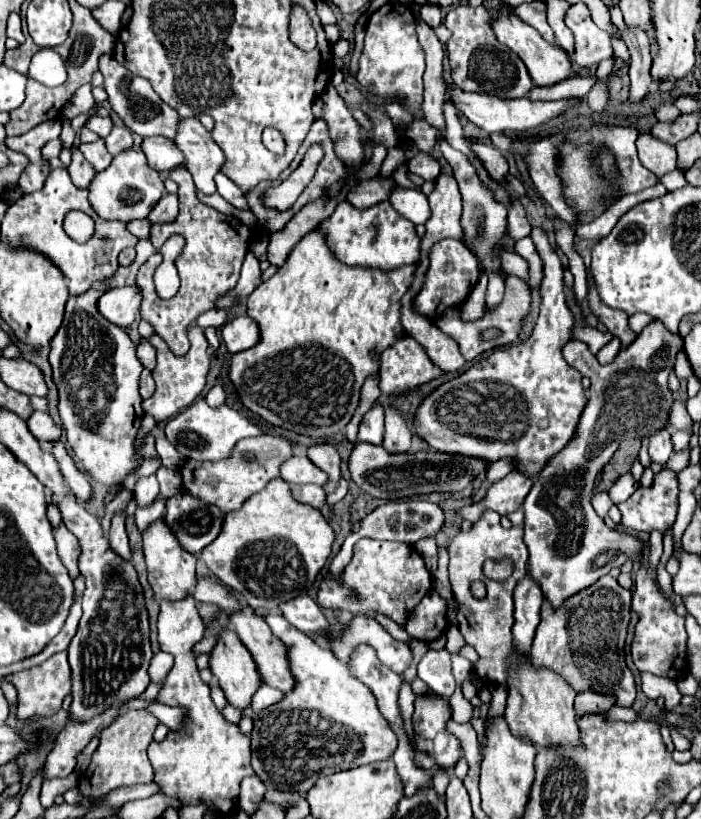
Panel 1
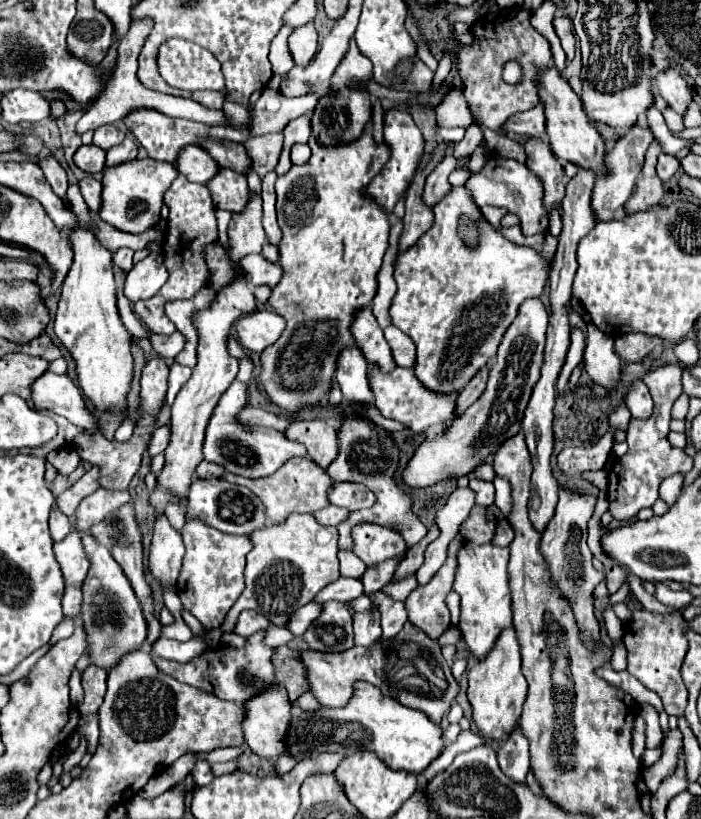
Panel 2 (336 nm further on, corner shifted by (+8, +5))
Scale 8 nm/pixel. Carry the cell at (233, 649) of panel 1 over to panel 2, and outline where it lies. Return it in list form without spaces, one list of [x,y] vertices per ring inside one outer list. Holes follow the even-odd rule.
[[[274,684],[274,688],[266,688],[262,696],[254,696],[254,700],[246,700],[242,730],[244,730],[244,738],[250,750],[262,758],[276,760],[286,750],[284,736],[286,736],[288,720],[290,720],[290,700],[282,684]]]

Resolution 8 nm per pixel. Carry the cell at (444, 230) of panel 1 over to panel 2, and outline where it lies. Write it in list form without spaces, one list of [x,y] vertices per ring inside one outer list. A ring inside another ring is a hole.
[[[386,328],[384,336],[392,348],[394,360],[402,368],[412,368],[414,366],[414,356],[416,356],[416,346],[414,342],[398,328]]]

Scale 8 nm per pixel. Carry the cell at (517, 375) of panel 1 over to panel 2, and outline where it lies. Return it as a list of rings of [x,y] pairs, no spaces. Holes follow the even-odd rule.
[[[396,368],[390,374],[382,374],[378,370],[370,372],[370,386],[374,392],[374,404],[382,412],[382,416],[398,420],[414,434],[424,434],[432,426],[442,426],[450,420],[454,420],[454,408],[458,400],[458,392],[430,392],[416,376],[414,370],[408,368]]]

